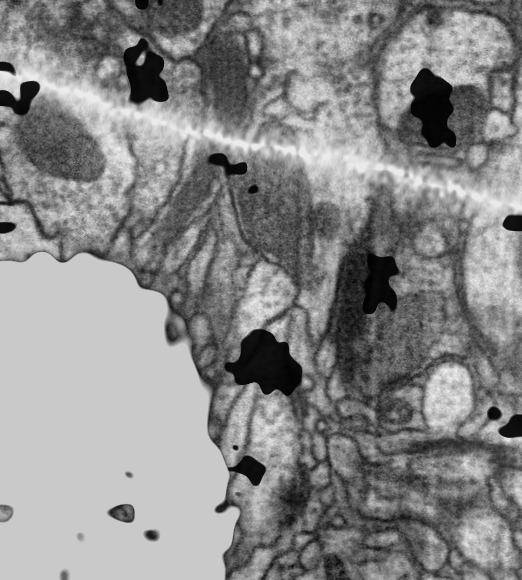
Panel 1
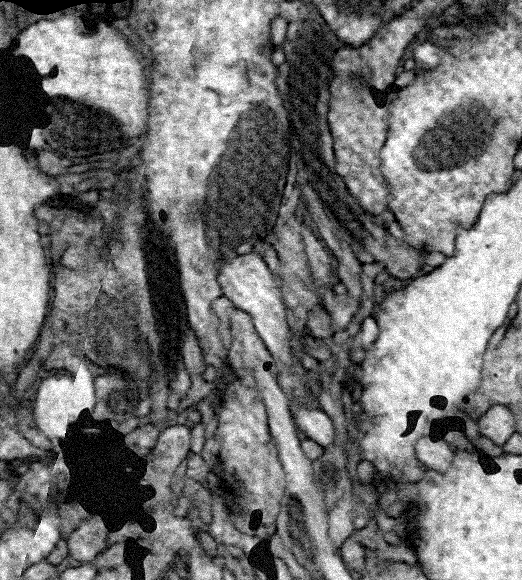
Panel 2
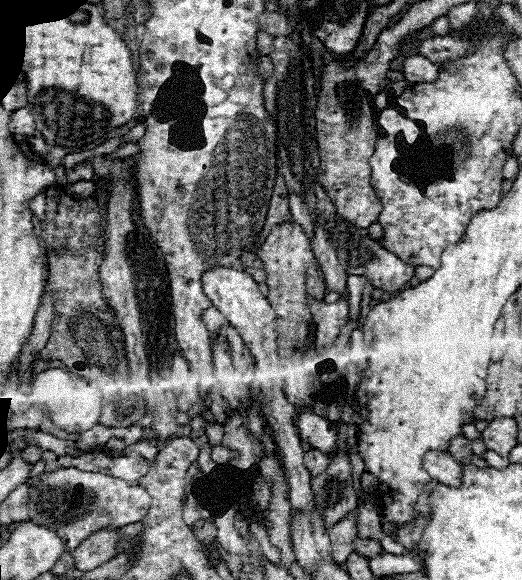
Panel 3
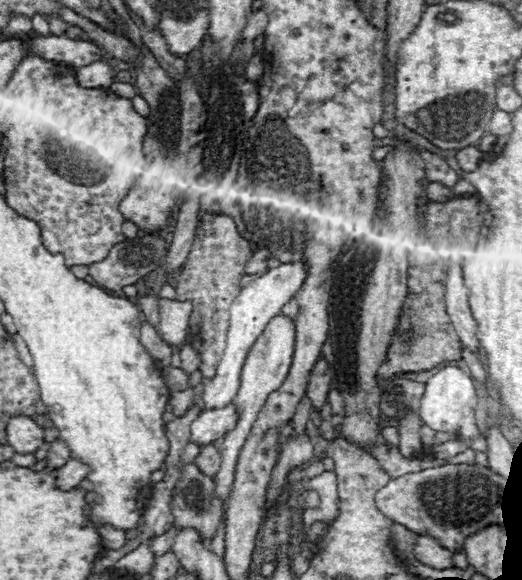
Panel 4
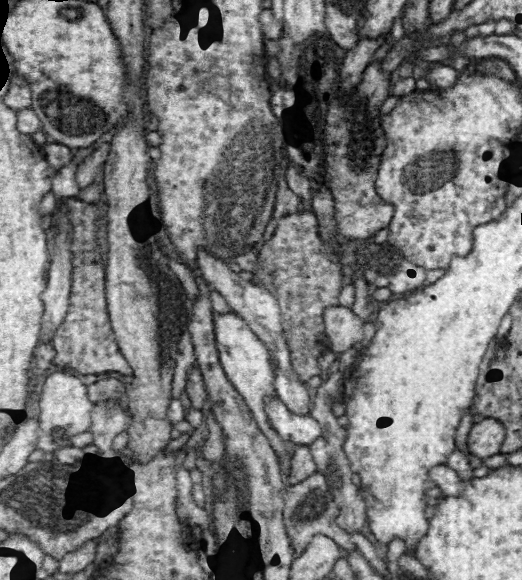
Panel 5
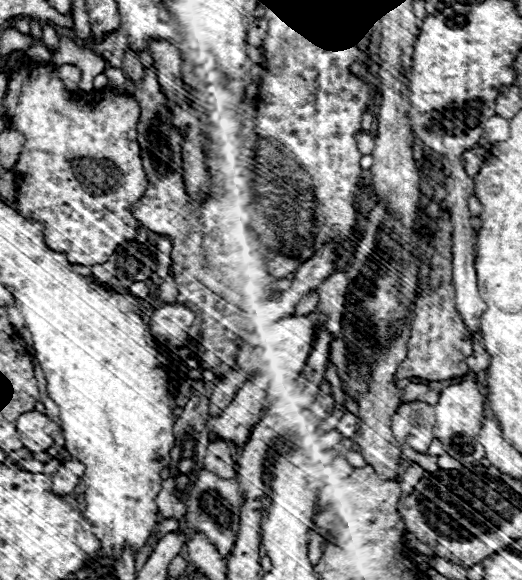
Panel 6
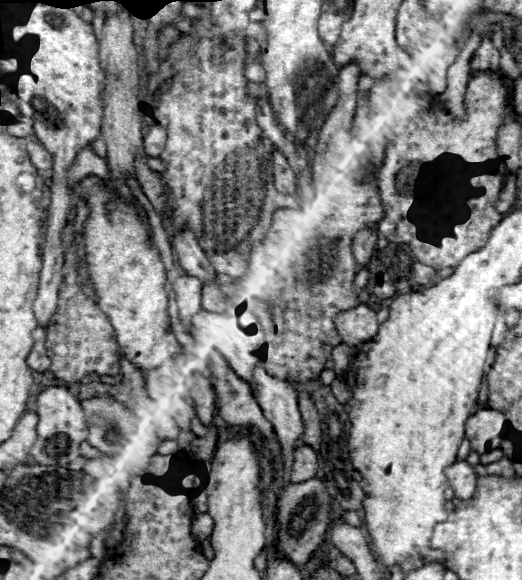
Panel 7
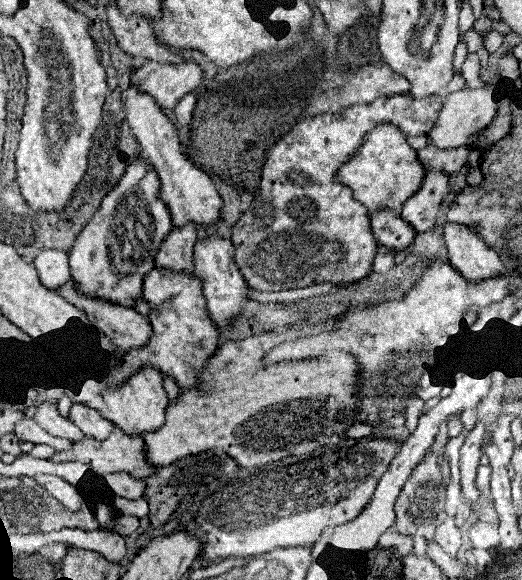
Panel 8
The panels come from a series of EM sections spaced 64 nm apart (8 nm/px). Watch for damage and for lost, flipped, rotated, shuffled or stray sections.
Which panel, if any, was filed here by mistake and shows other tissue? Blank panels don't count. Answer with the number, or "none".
8

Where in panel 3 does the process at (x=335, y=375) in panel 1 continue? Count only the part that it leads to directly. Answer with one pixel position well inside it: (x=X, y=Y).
(x=189, y=394)

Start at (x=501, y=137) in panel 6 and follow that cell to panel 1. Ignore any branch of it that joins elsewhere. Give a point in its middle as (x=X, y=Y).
(x=498, y=126)

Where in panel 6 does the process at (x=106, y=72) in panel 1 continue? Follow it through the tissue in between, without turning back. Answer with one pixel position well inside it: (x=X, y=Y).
(x=69, y=74)

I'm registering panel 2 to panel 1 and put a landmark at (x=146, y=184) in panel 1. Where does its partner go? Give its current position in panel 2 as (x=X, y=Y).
(x=370, y=175)

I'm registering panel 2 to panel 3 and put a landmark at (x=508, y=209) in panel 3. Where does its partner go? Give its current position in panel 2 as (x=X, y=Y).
(x=521, y=198)

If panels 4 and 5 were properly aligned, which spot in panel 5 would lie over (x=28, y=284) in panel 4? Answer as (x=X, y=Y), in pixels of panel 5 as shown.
(x=485, y=287)

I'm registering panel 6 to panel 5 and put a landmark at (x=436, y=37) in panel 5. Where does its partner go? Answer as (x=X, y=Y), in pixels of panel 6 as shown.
(x=83, y=30)

